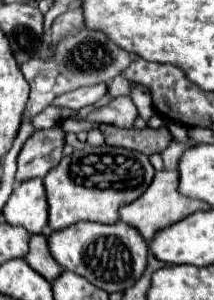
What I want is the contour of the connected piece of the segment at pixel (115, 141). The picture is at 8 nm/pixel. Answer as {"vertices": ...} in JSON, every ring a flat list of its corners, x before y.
{"vertices":[[103,125,101,127,107,145,113,147,125,147,125,149,133,149,145,155,153,155,153,153,163,153,169,143,173,141,171,133,167,127,161,129,119,129,113,125]]}

